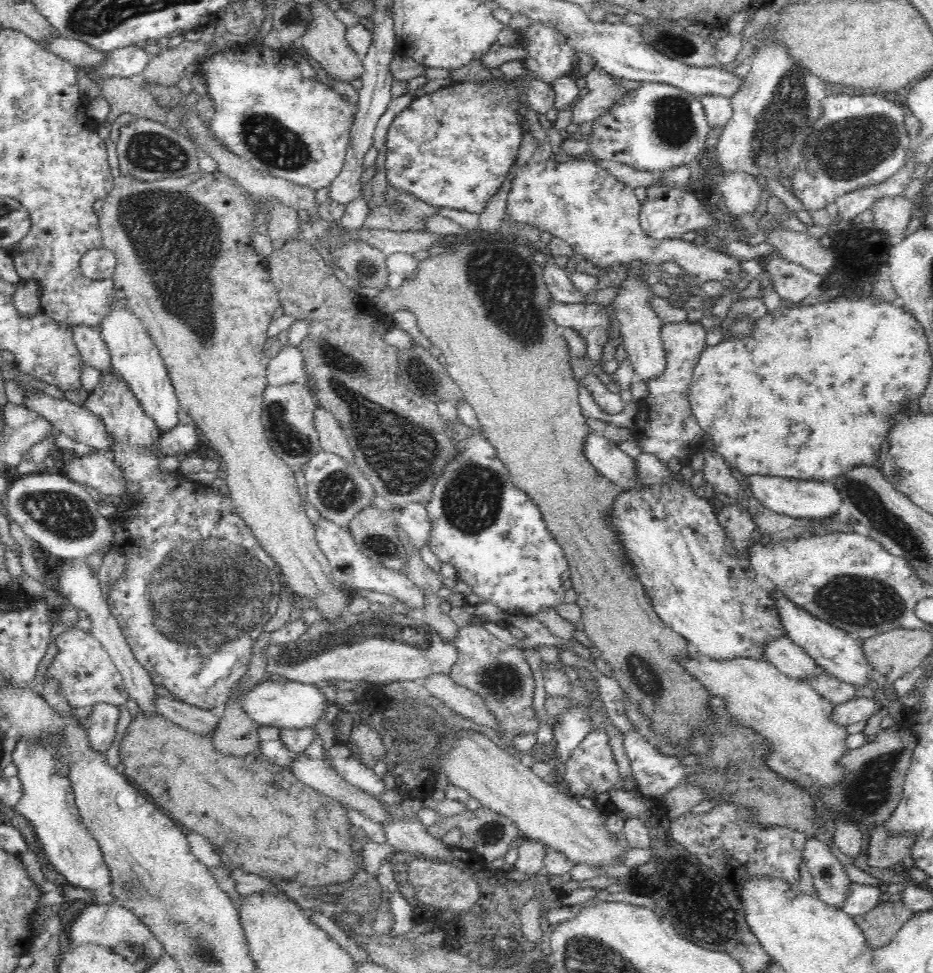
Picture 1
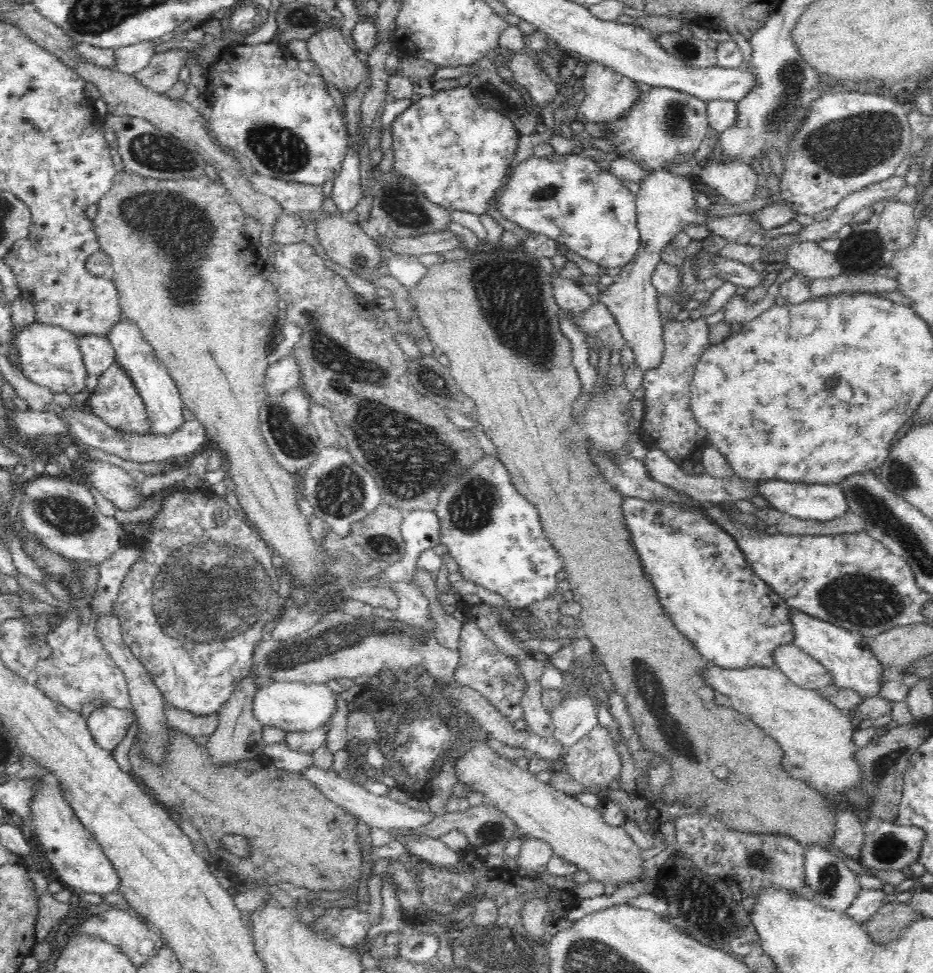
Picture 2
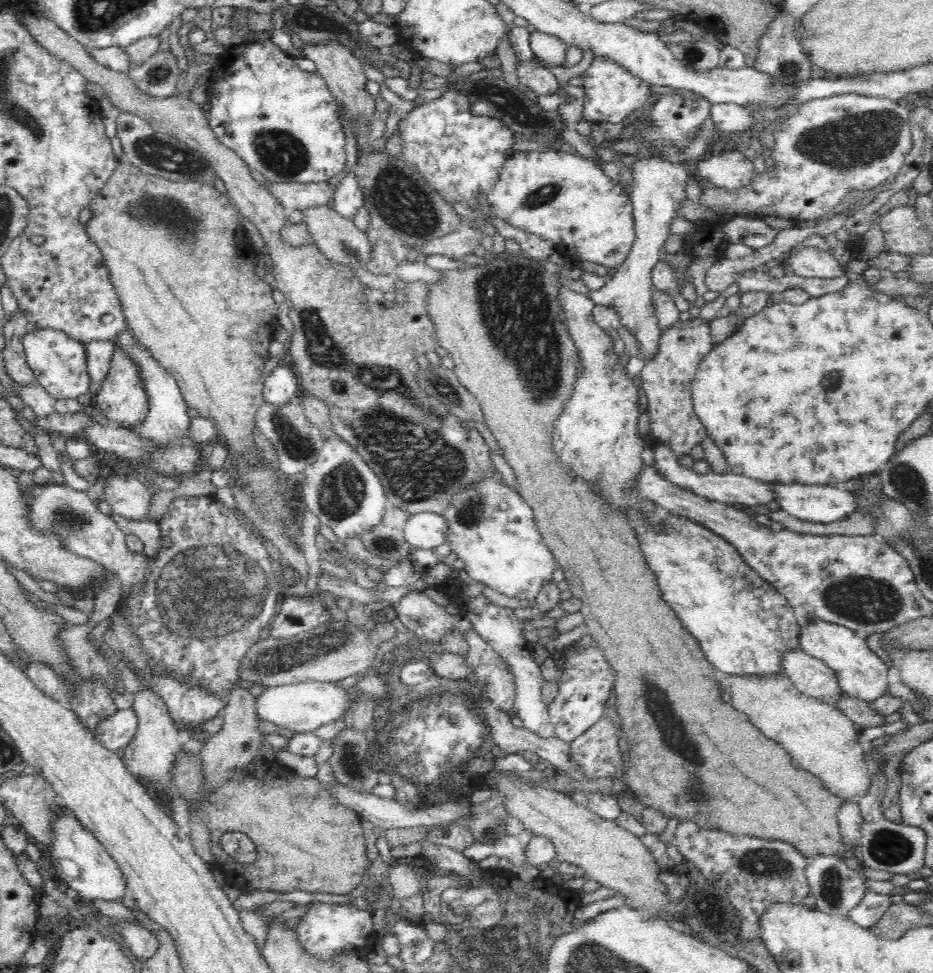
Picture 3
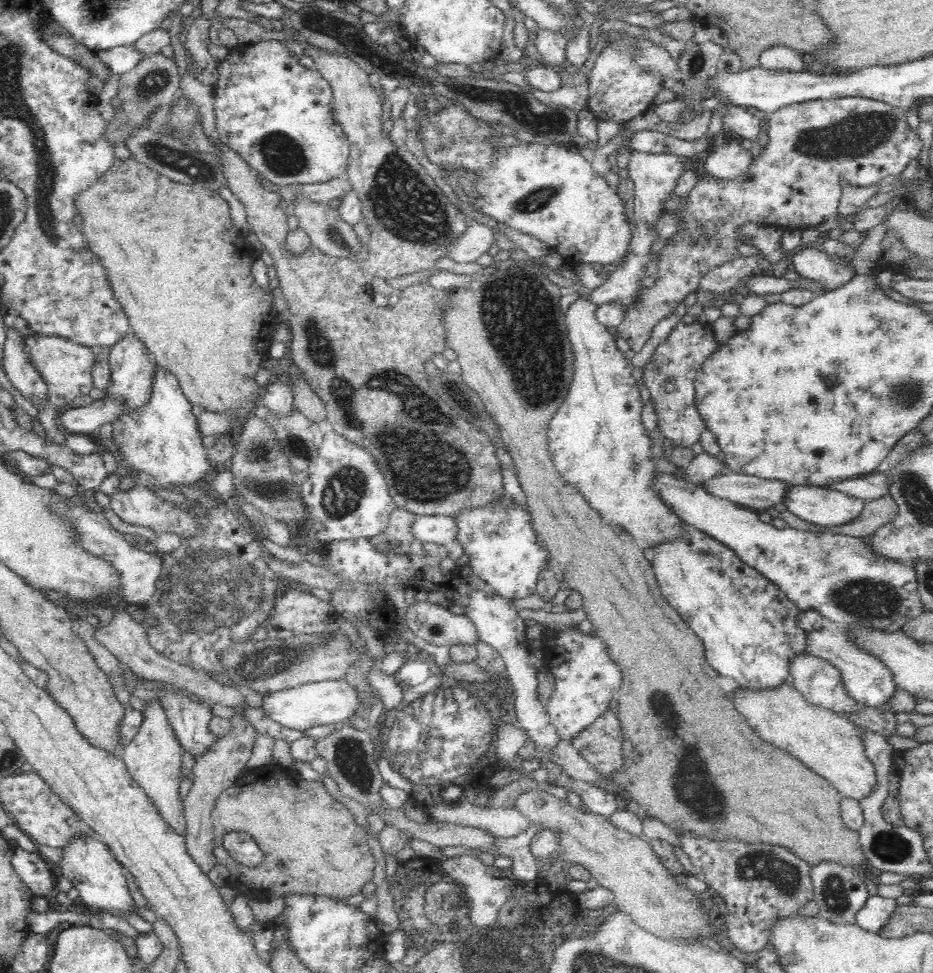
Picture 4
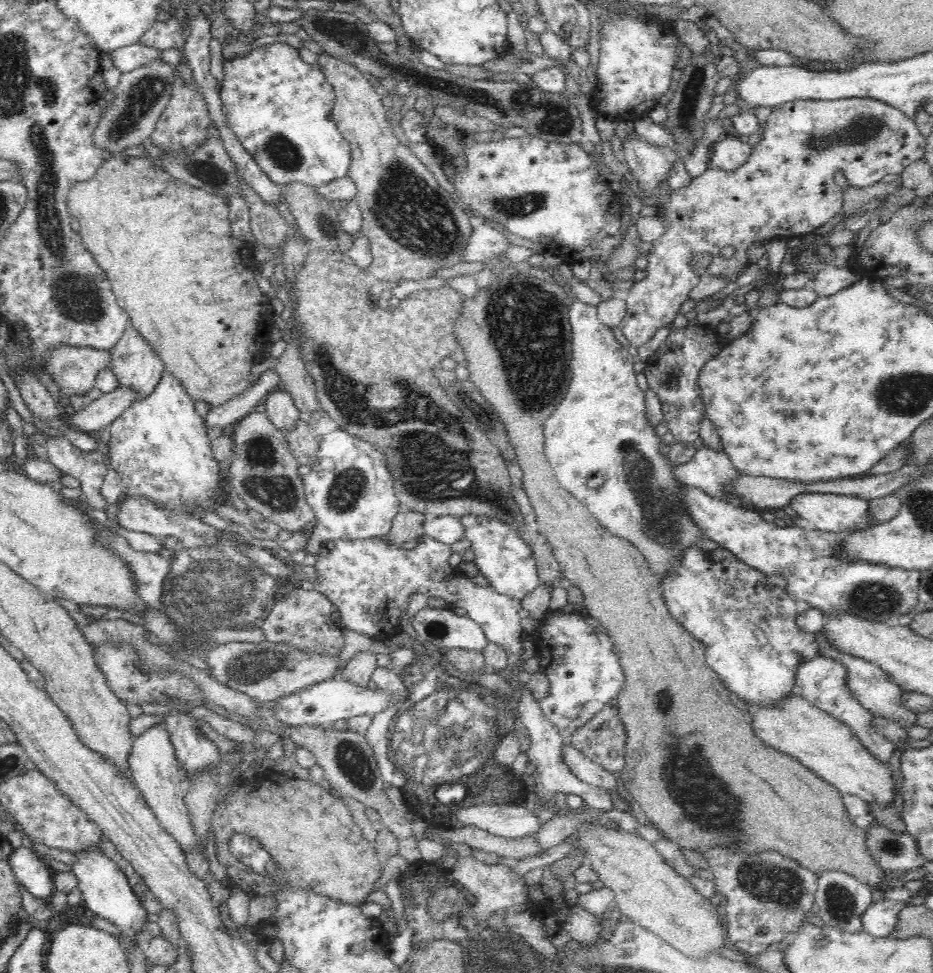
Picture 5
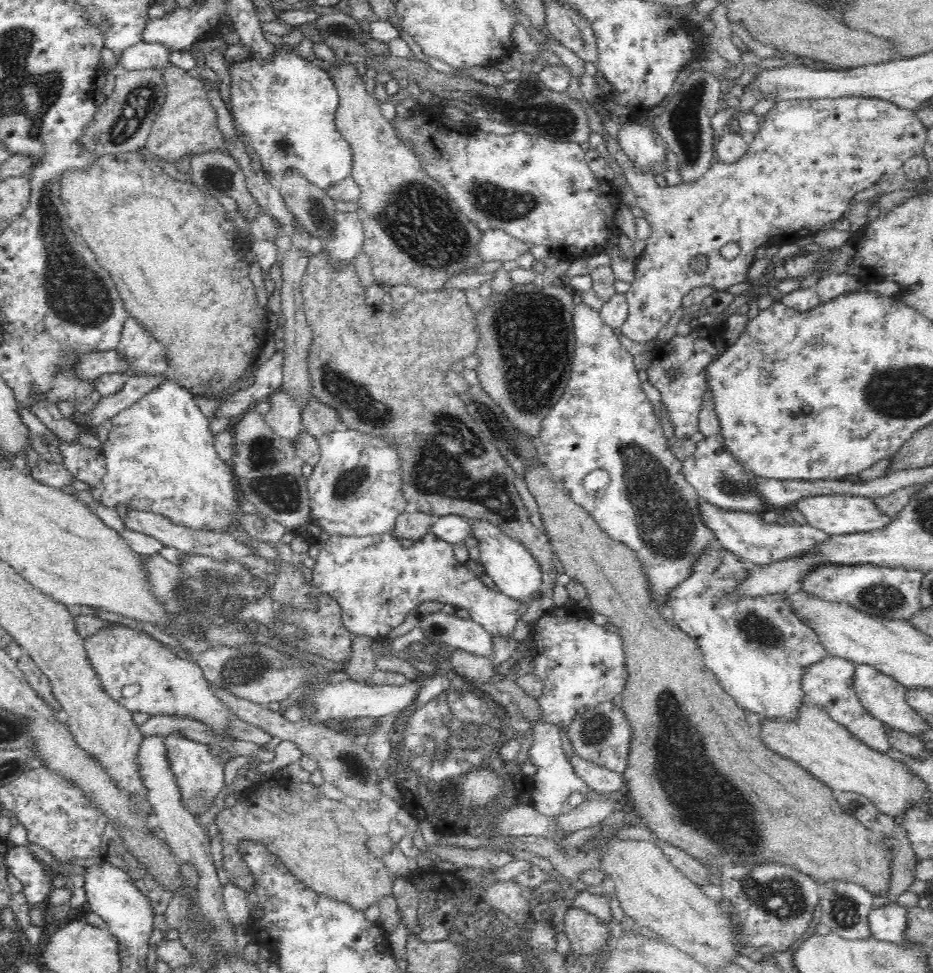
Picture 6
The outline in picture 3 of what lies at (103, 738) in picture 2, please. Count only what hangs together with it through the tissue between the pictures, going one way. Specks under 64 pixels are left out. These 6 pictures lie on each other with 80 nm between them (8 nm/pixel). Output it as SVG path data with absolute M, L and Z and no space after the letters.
M132 707L118 710L112 718L100 722L97 740L110 750L116 751L134 738L137 732L138 715Z

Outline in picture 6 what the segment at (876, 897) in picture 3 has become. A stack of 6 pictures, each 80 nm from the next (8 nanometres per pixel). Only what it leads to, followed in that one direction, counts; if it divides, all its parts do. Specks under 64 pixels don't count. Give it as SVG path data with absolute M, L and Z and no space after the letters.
M898 904L884 905L873 910L869 922L872 937L875 939L902 947L914 943L906 935L909 923L909 909L907 908Z

